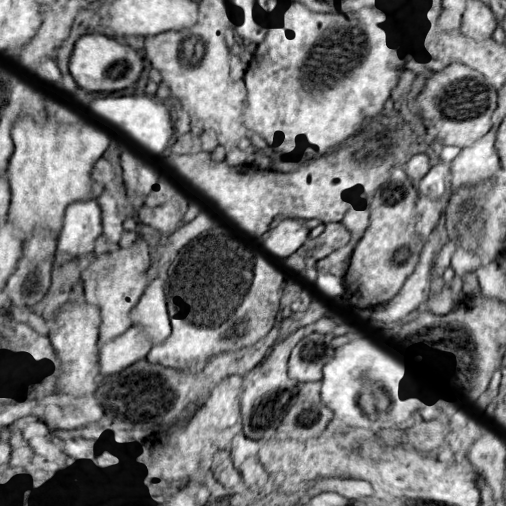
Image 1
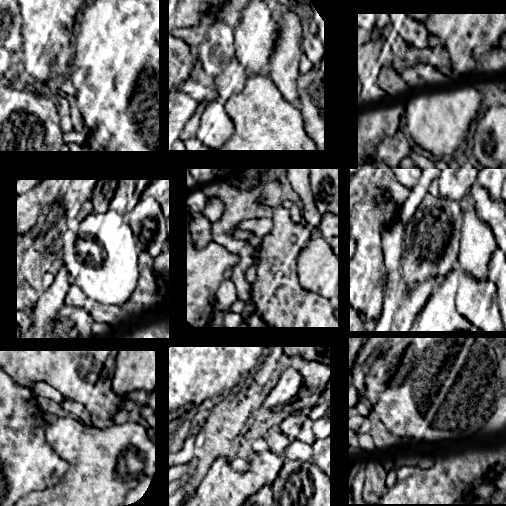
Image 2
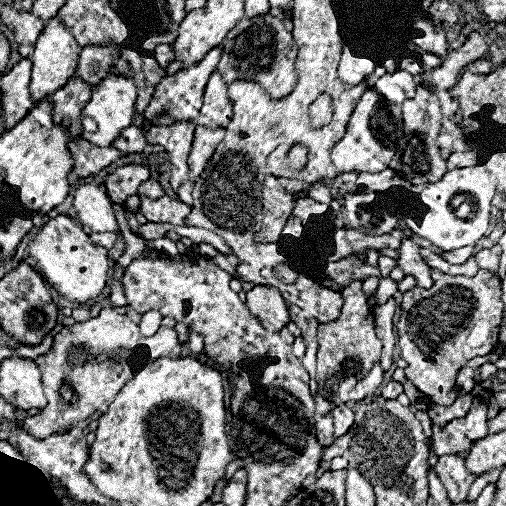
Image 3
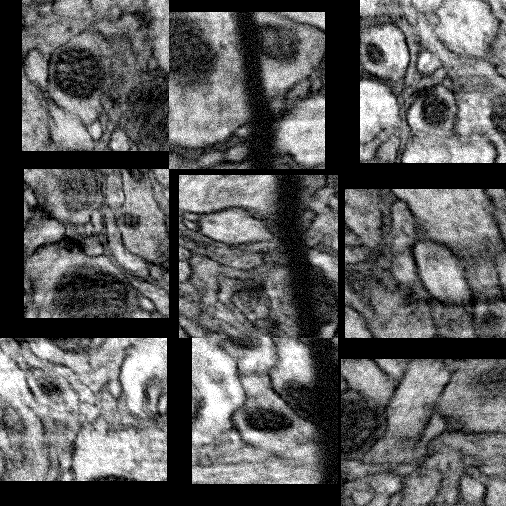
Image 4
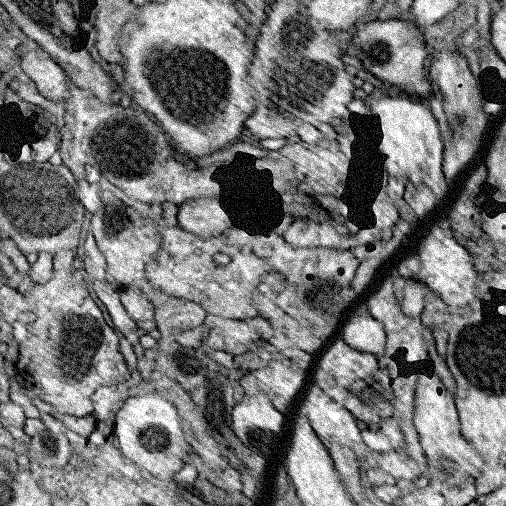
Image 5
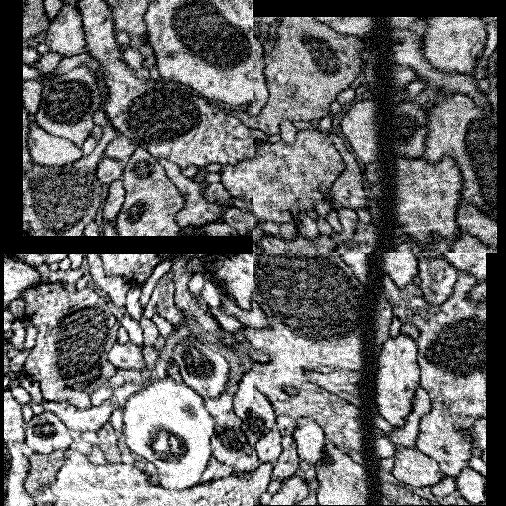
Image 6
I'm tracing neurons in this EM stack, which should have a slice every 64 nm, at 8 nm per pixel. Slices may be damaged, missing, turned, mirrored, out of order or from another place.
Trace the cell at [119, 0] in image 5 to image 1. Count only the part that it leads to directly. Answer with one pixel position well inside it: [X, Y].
[495, 61]

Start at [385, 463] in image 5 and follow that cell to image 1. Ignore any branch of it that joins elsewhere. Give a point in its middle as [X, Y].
[74, 449]

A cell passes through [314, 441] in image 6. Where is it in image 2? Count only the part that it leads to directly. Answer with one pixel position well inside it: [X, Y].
[315, 372]

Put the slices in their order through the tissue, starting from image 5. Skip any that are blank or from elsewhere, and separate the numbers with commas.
5, 3, 6, 4, 1, 2

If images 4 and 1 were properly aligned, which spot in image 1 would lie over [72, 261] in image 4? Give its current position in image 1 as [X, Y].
[462, 322]

